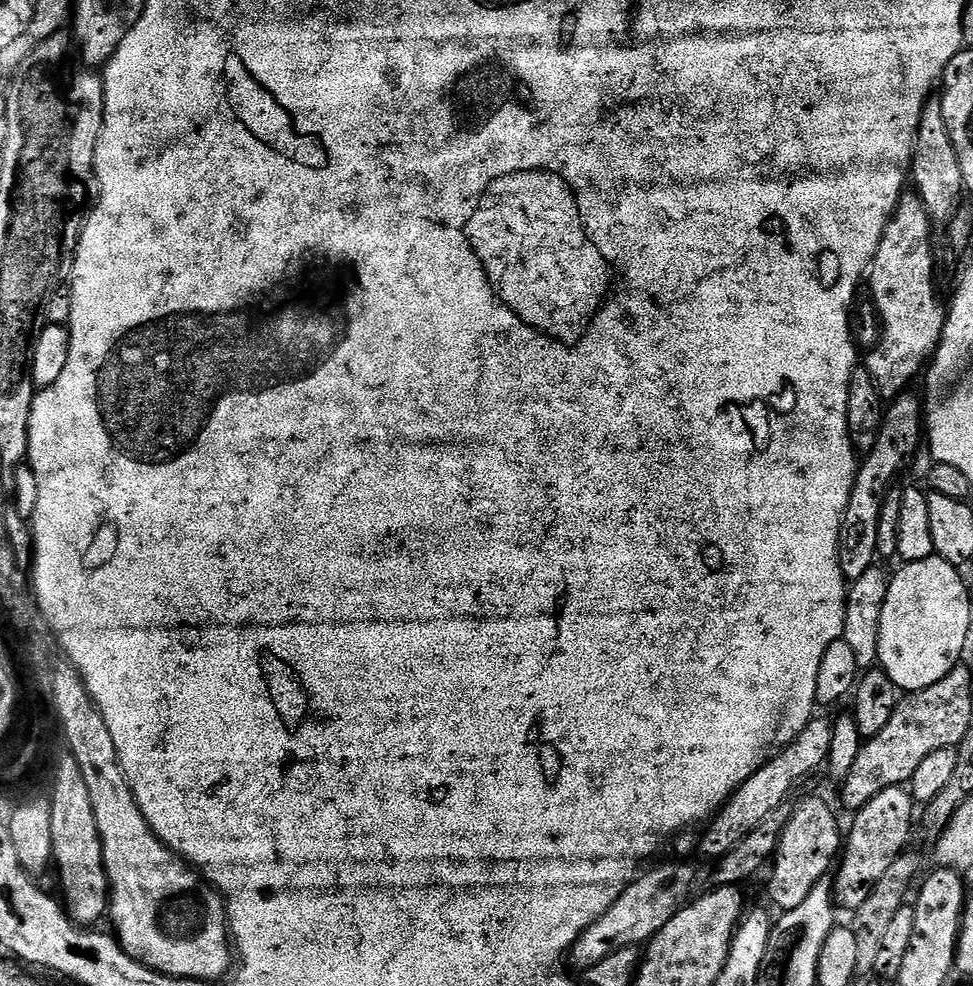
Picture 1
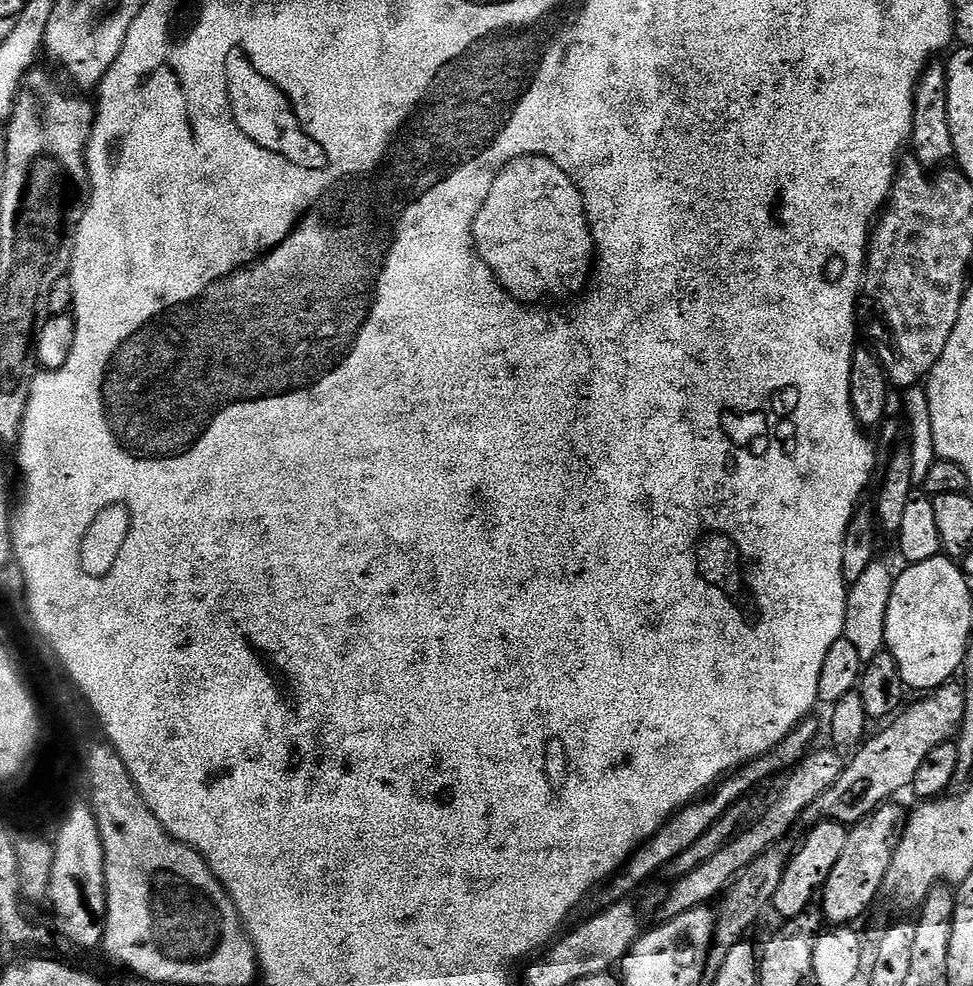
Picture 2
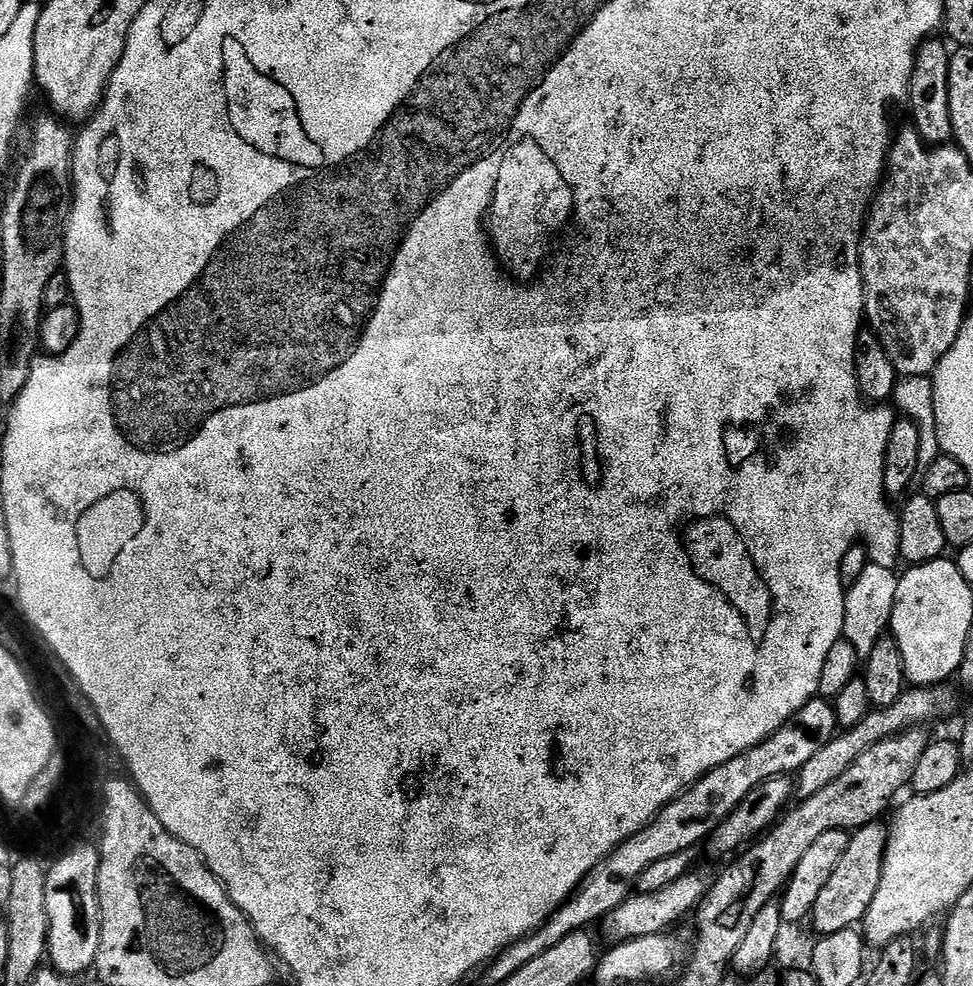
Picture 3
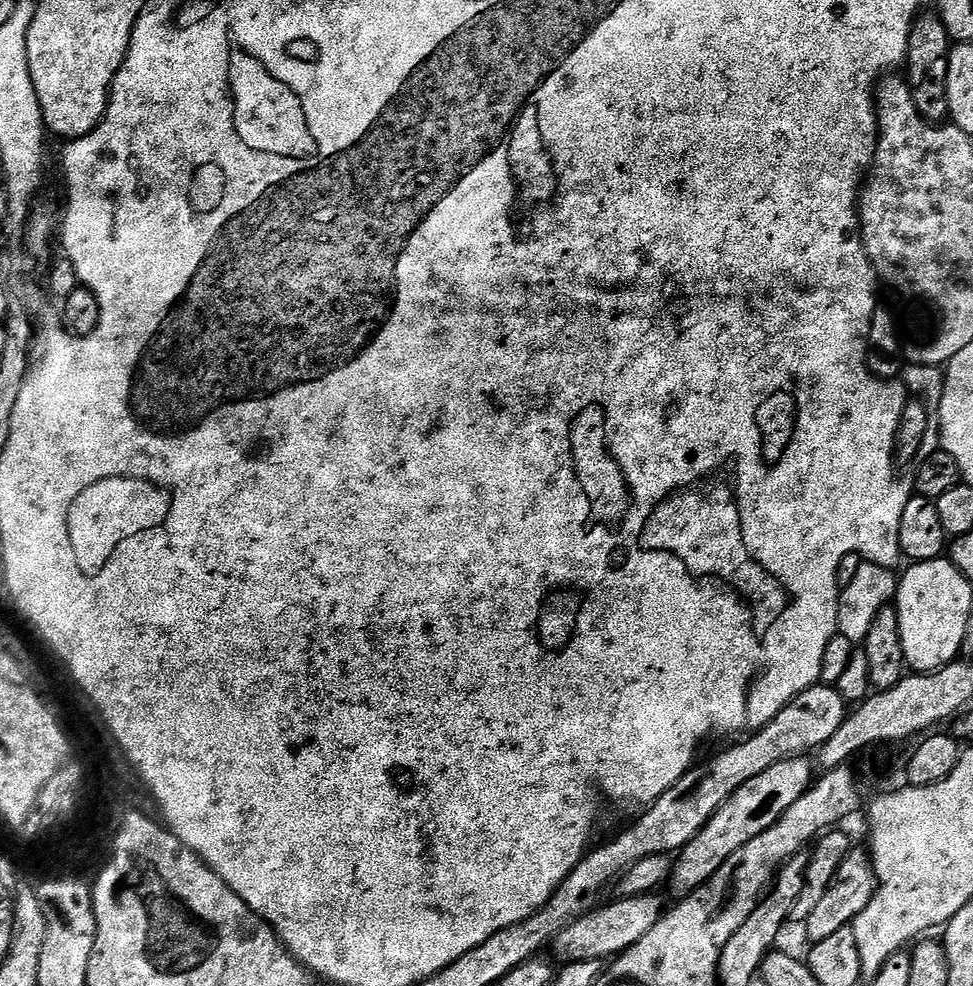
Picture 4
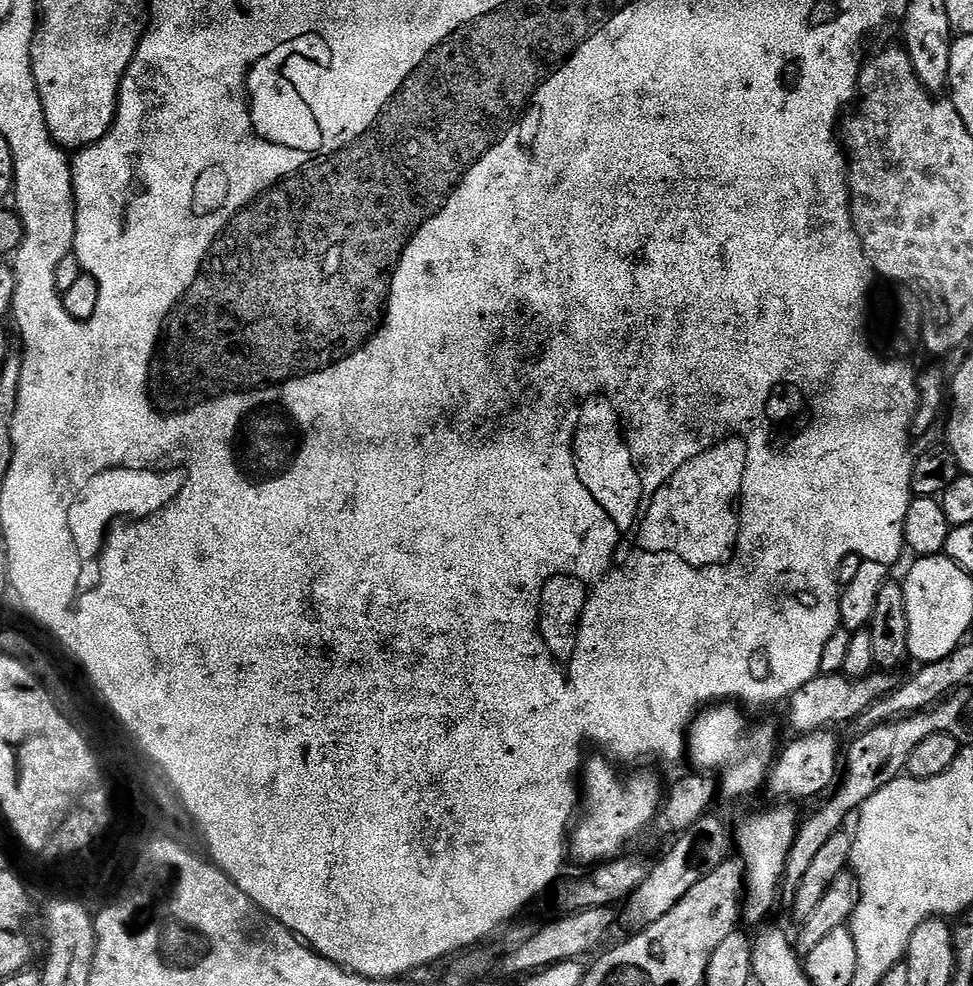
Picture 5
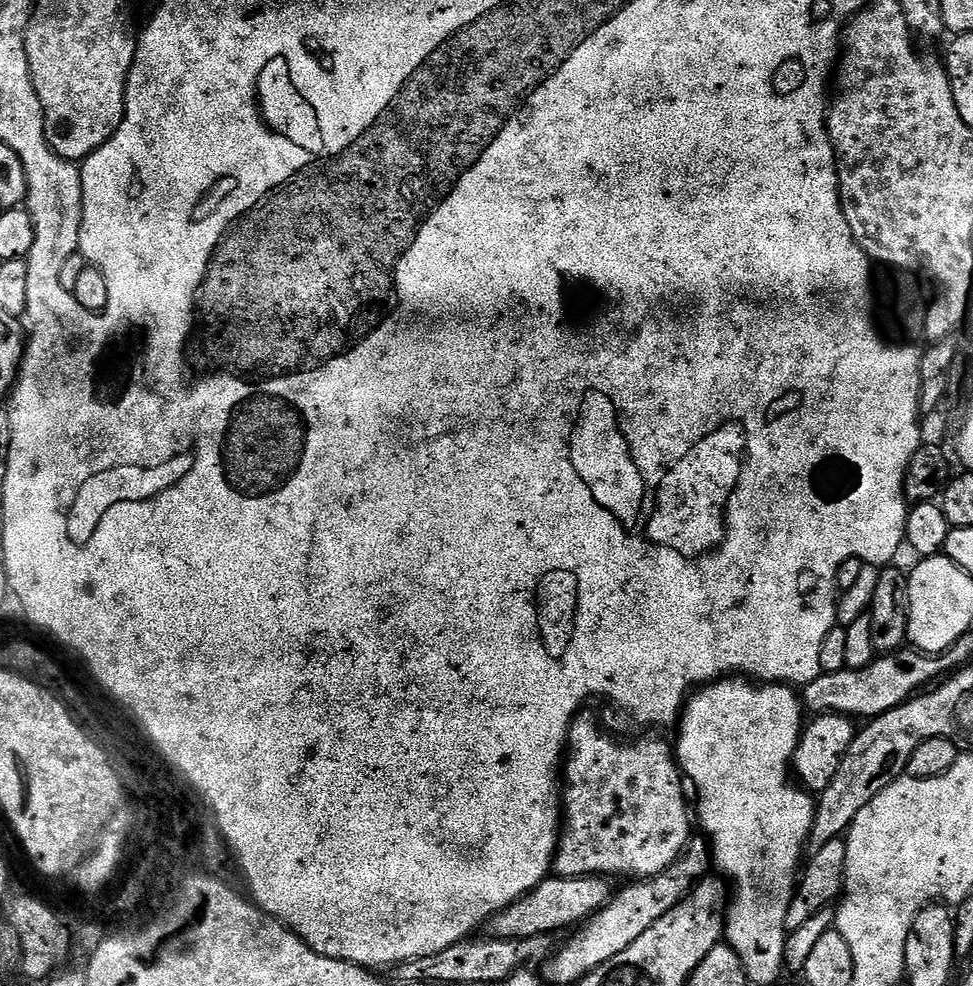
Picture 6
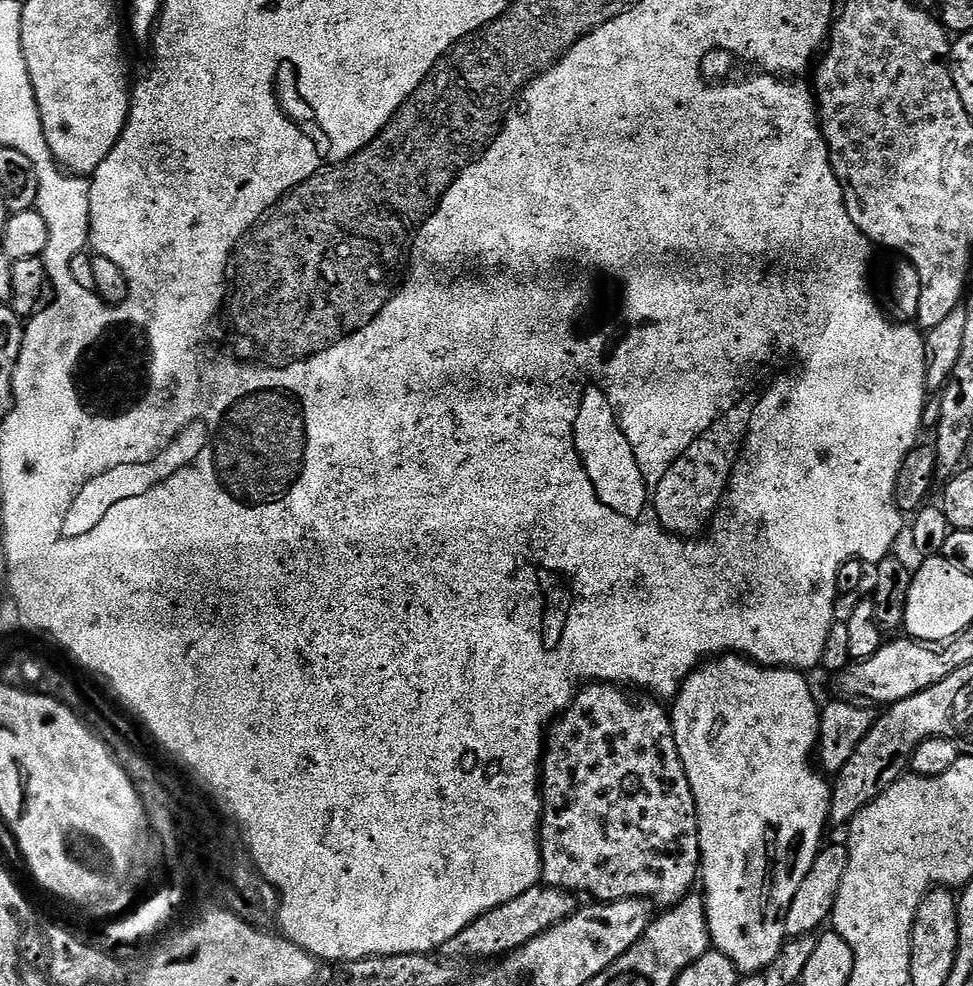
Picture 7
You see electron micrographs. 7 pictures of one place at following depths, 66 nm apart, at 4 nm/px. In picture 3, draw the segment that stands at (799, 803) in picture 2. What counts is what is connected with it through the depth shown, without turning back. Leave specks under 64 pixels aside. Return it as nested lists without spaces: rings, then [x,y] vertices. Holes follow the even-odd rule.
[[[951,683],[929,684],[927,686],[908,686],[904,693],[892,704],[885,708],[872,708],[857,724],[845,728],[839,734],[832,737],[826,746],[813,754],[806,766],[802,766],[794,776],[794,792],[800,800],[814,798],[818,790],[824,790],[834,778],[838,778],[846,772],[852,763],[870,746],[882,742],[891,736],[898,736],[901,732],[907,732],[910,728],[928,726],[931,720],[940,720],[943,716],[952,716],[956,712],[956,692]],[[700,868],[682,874],[675,882],[670,882],[670,886],[662,886],[662,890],[650,890],[649,892],[633,891],[618,906],[605,916],[602,921],[604,927],[604,936],[612,944],[625,944],[628,940],[634,938],[650,938],[651,936],[665,935],[675,926],[679,920],[684,920],[693,915],[696,909],[700,907],[708,891],[716,884],[718,875],[717,869]]]

